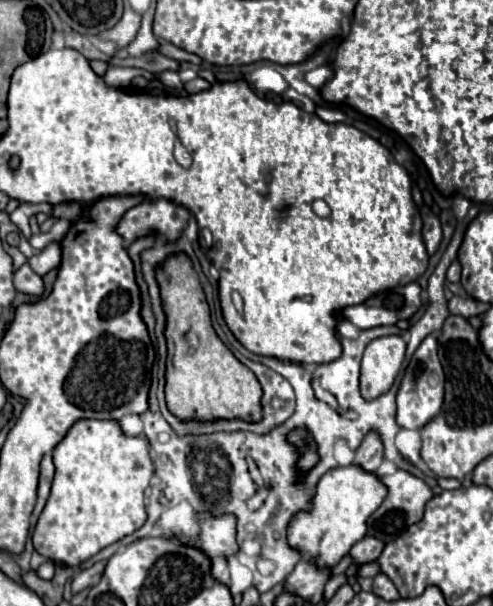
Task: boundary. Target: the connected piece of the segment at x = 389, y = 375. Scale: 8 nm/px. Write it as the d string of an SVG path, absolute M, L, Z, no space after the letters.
M397 335L371 341L361 361L361 397L367 401L387 393L401 369L405 357L405 341Z

